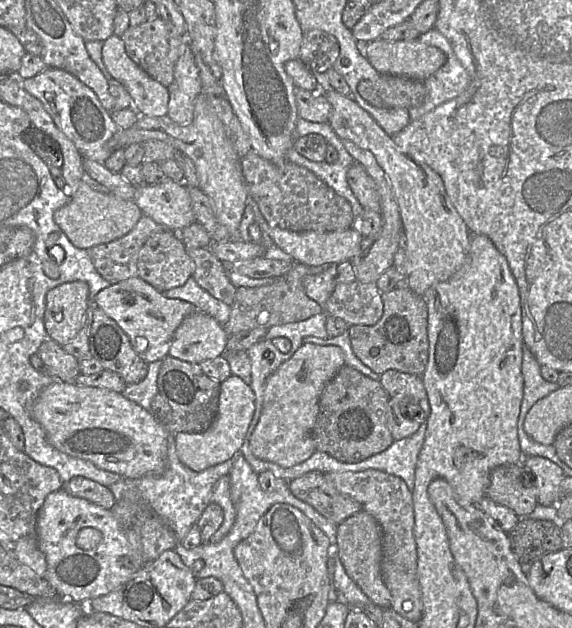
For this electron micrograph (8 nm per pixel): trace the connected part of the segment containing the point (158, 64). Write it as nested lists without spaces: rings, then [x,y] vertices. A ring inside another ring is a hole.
[[[157,17],[154,20],[145,20],[143,23],[129,27],[121,36],[125,50],[132,59],[149,76],[168,87],[174,78],[174,67],[188,45],[186,35],[175,36],[167,24]]]

